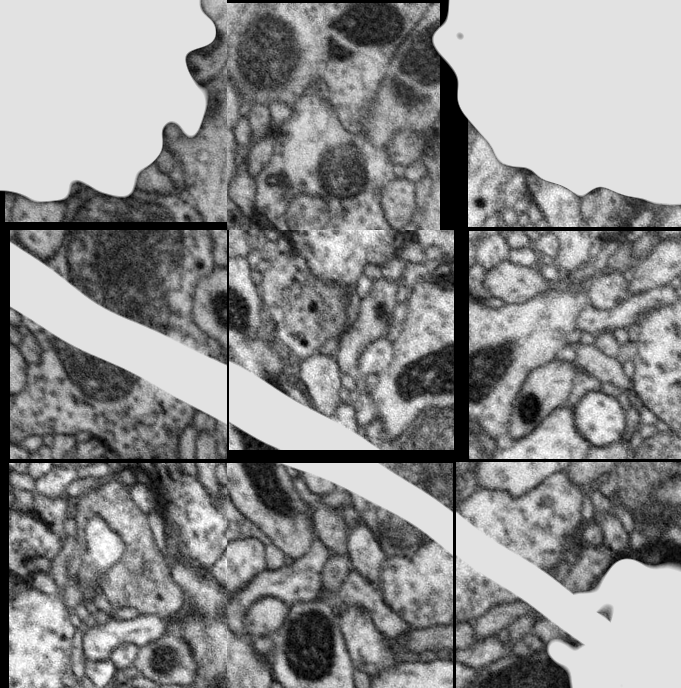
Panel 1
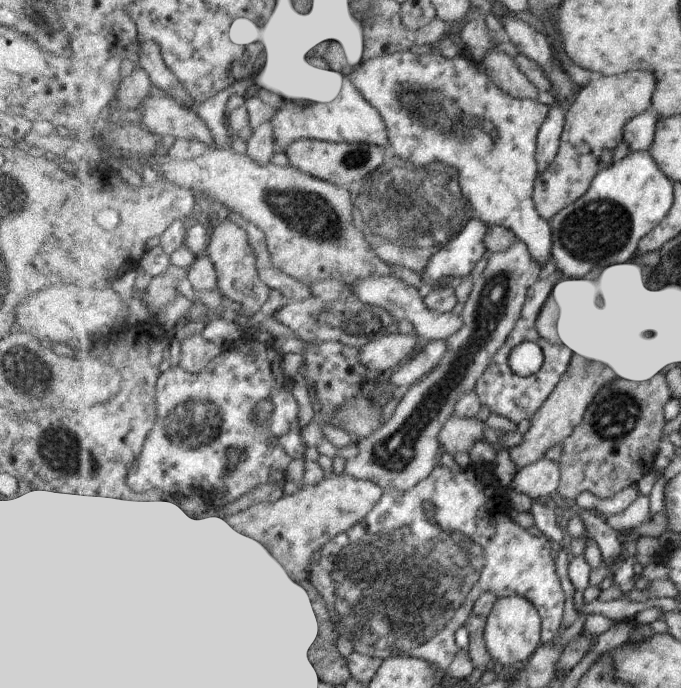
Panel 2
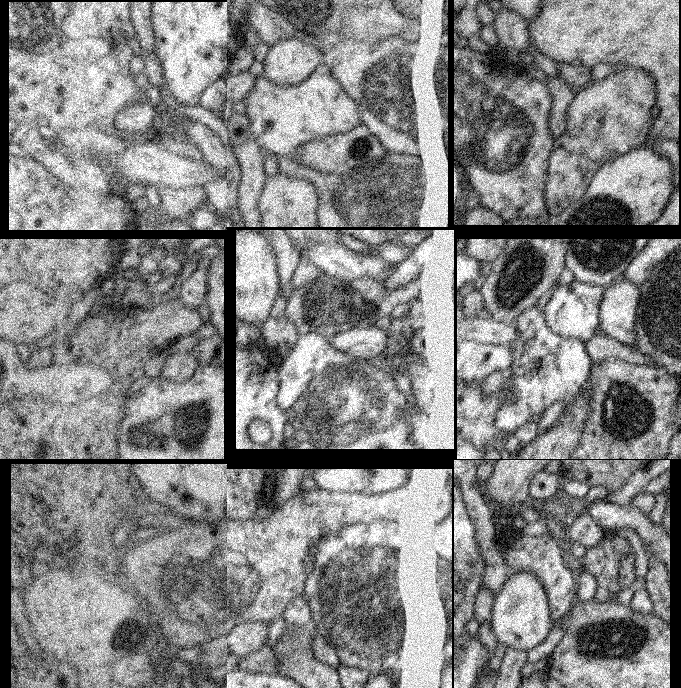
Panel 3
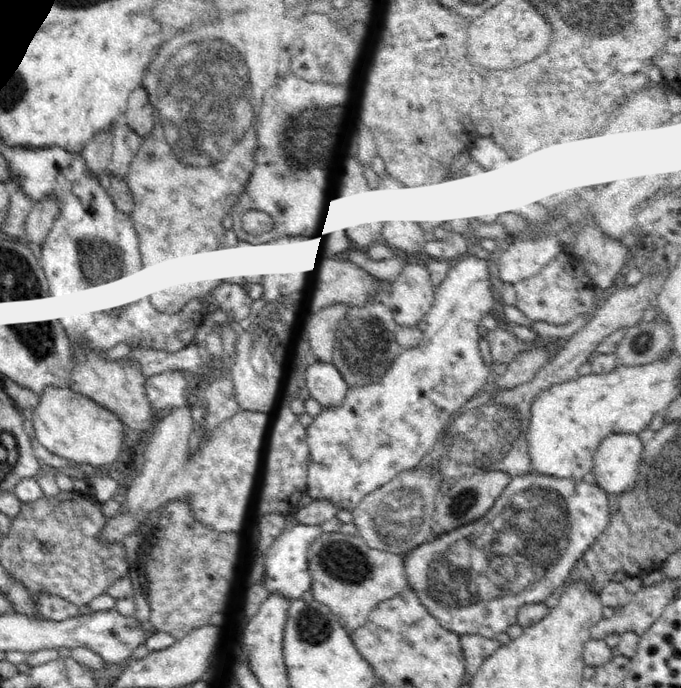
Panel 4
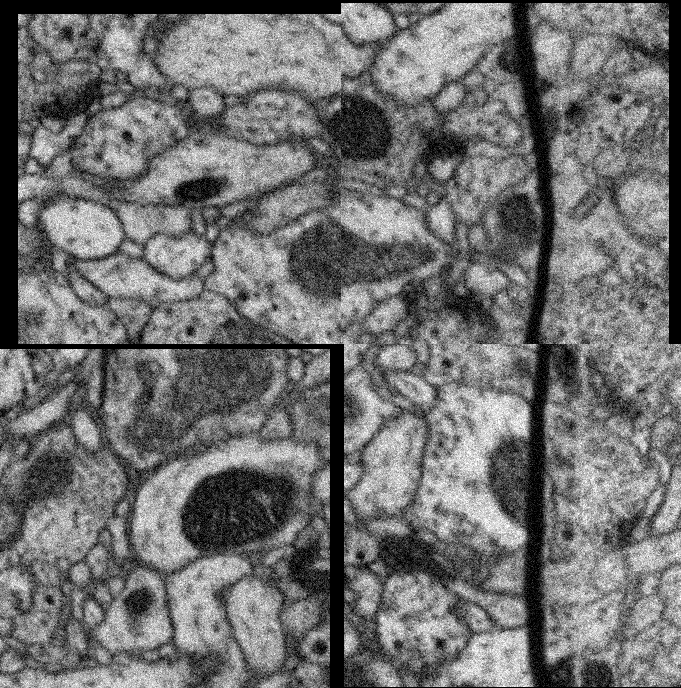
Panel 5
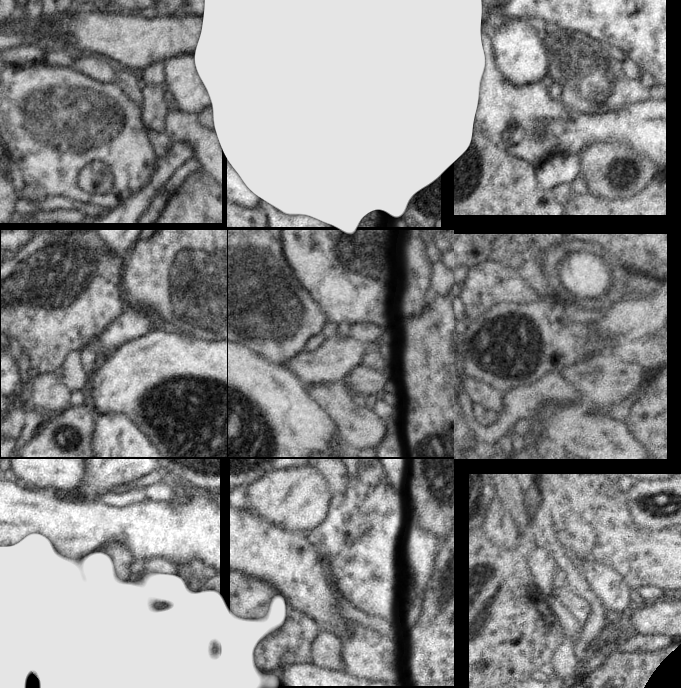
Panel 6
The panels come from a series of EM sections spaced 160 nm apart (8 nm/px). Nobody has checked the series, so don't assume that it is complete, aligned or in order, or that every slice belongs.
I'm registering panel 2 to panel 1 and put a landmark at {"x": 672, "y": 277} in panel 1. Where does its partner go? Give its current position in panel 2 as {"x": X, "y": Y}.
{"x": 142, "y": 96}

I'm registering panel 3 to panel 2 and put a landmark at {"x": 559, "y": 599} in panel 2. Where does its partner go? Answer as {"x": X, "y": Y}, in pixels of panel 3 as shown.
{"x": 566, "y": 600}

